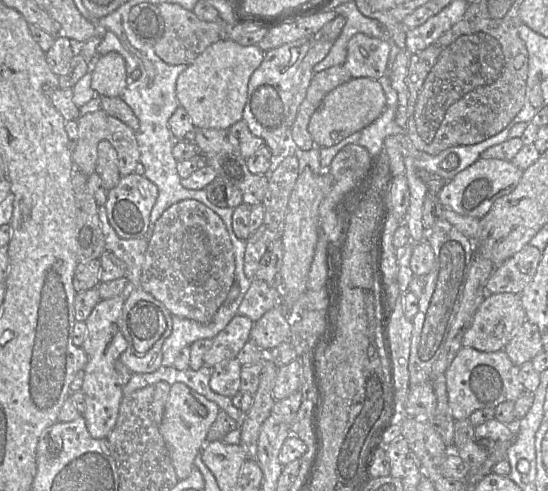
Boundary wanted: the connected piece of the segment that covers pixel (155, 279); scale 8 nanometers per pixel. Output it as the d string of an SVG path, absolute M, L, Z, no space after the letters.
M186 199L168 207L153 227L142 265L140 288L161 301L172 315L210 323L235 282L235 254L221 217L203 203Z

